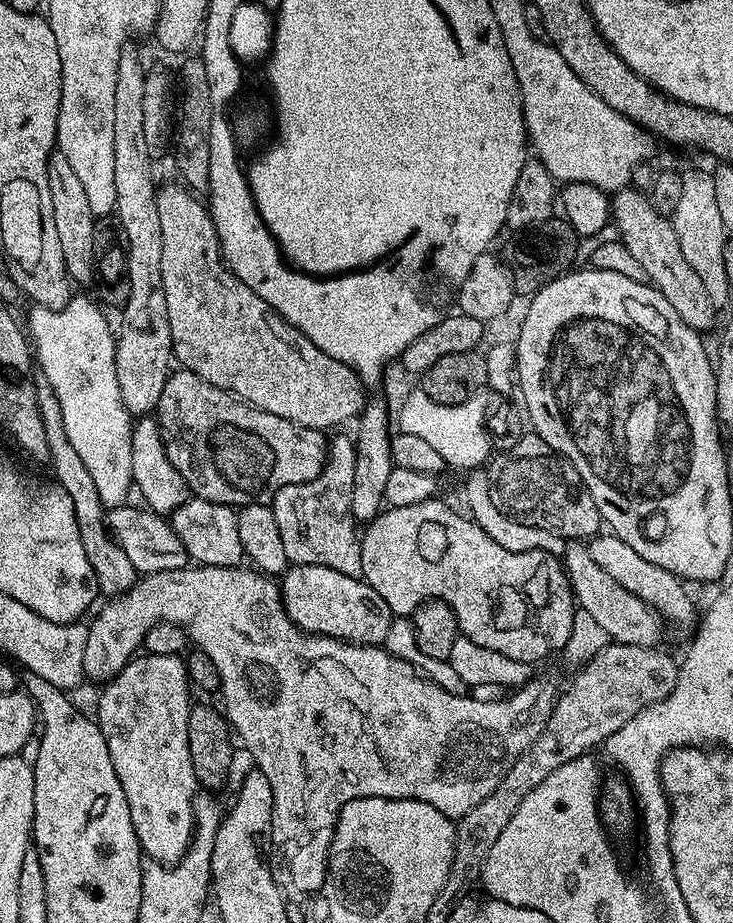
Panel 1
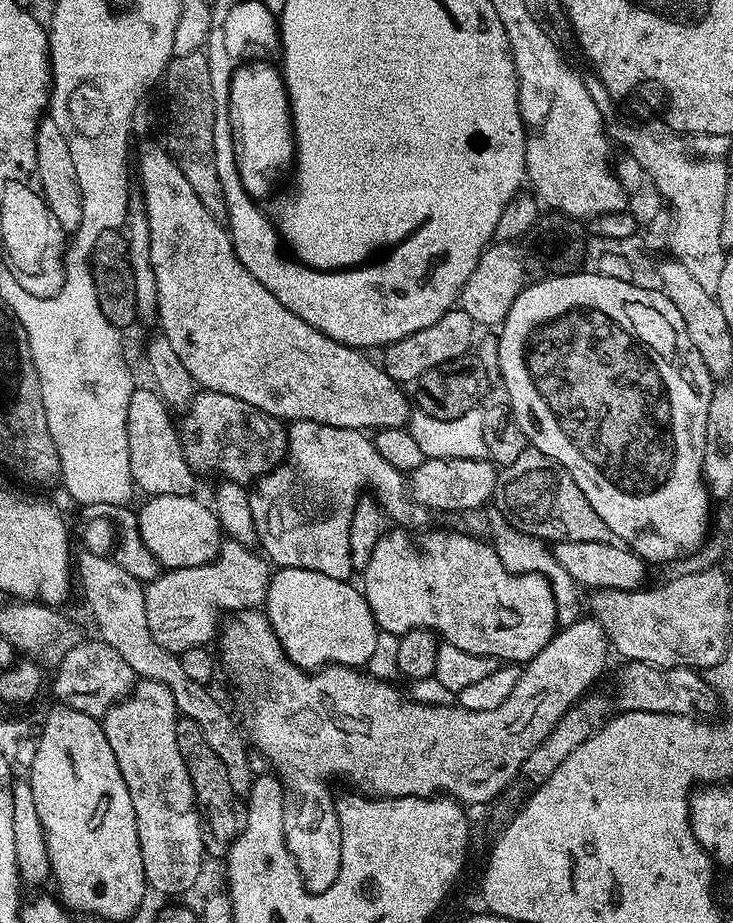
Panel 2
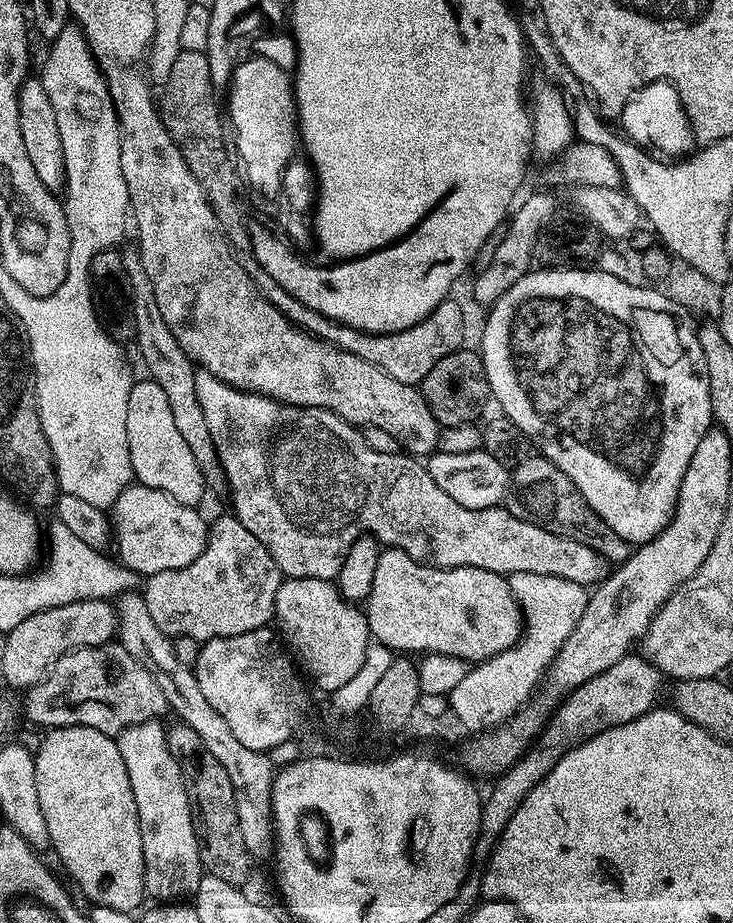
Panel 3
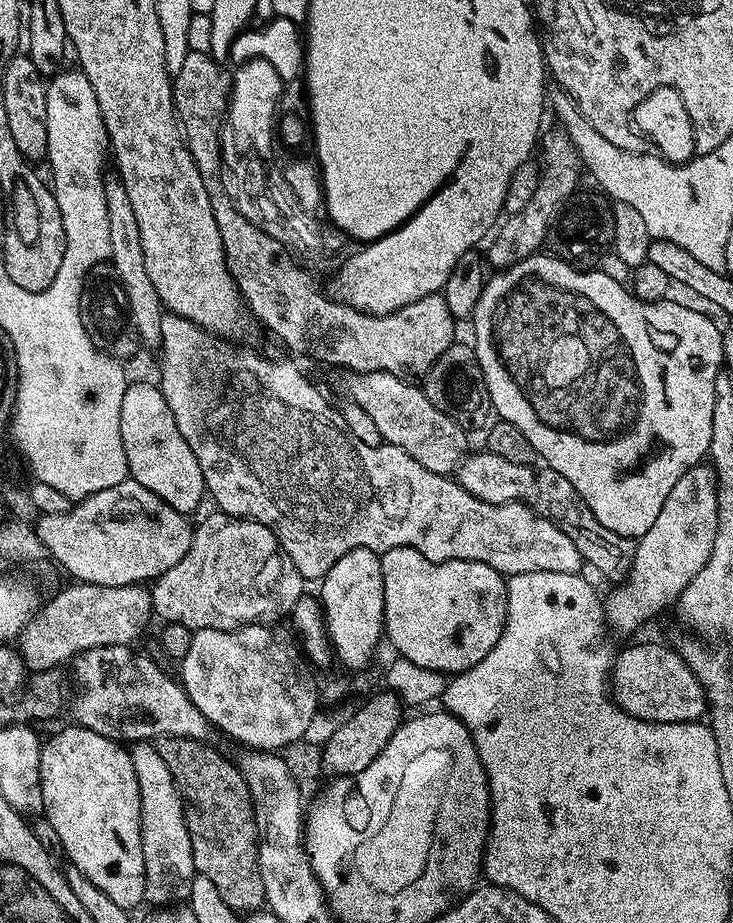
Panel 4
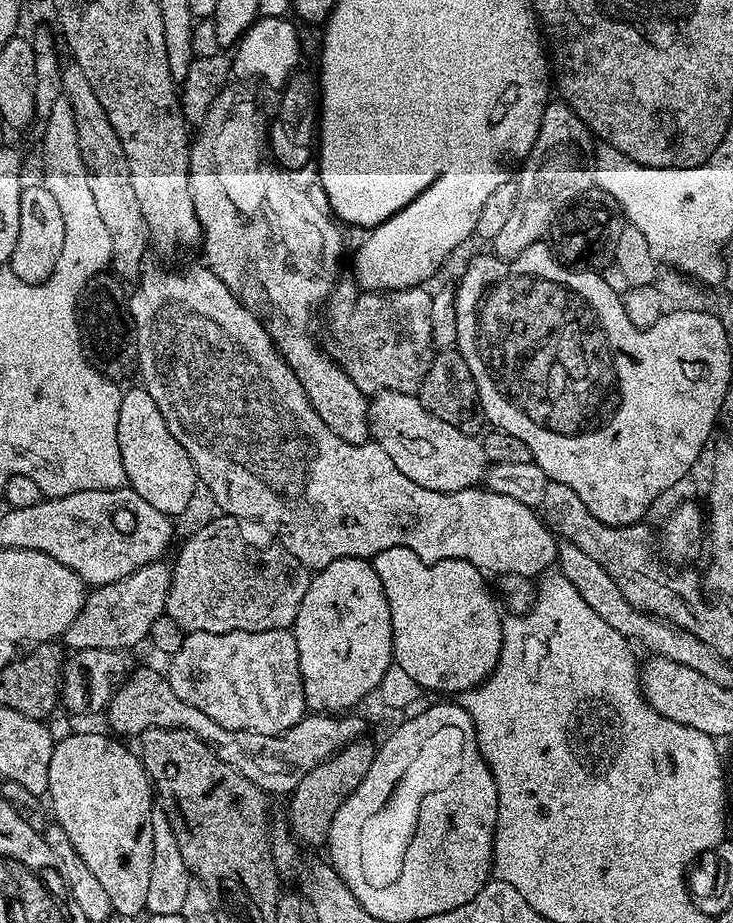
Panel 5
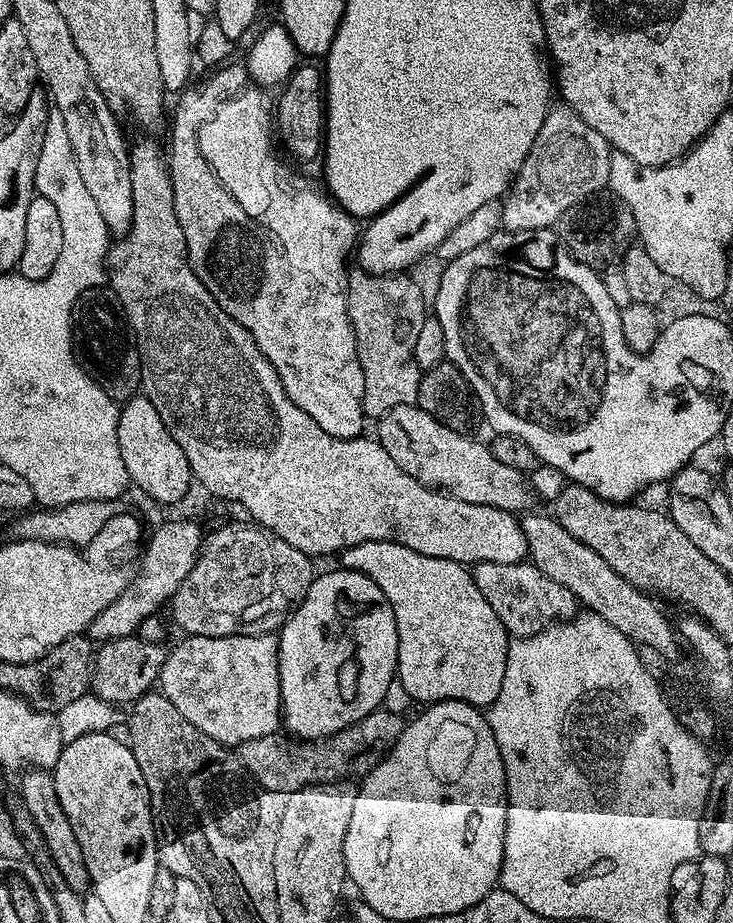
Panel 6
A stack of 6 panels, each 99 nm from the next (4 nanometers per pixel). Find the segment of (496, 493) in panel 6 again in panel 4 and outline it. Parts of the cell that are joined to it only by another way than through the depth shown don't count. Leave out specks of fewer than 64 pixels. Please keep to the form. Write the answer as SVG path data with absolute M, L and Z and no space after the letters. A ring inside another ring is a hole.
M358 372L347 378L344 388L352 395L352 404L374 420L383 443L406 450L414 462L439 476L448 476L460 467L466 455L464 447L468 444L465 429L434 407L423 387L416 385L415 388L412 385L415 383L389 372Z

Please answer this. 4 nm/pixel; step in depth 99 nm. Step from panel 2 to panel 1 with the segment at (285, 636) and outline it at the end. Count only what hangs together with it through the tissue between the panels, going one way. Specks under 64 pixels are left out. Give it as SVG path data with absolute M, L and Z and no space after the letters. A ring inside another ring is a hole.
M293 564L283 573L279 581L280 596L284 599L286 614L300 627L300 631L314 636L329 636L350 644L383 645L386 633L390 631L393 614L390 606L379 596L374 586L367 584L359 575L351 576L340 572L339 567L318 566L317 564Z

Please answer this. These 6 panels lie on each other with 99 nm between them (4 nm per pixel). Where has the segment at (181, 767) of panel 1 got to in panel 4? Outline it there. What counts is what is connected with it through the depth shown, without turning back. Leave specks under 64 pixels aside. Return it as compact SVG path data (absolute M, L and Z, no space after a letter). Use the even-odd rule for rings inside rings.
M136 742L130 751L140 795L144 899L152 906L176 906L187 901L192 892L192 880L198 874L184 821L184 799L176 788L174 774L170 774L170 766L162 762L162 754L158 754L155 743Z

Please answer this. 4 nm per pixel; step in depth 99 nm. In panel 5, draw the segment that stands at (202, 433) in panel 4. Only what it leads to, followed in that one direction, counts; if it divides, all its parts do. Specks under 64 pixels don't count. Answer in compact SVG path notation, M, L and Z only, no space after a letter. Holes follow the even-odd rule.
M206 266L199 267L188 268L185 272L168 273L164 273L160 268L145 267L135 281L136 289L131 289L128 309L136 327L136 345L138 346L136 359L138 376L140 372L141 378L144 379L141 380L142 387L148 391L150 398L154 398L154 402L158 402L158 410L162 410L162 418L166 418L170 426L170 434L174 434L174 438L182 442L182 450L190 454L190 462L196 468L199 483L203 487L204 484L208 487L209 494L216 499L216 504L220 507L219 511L223 515L243 518L245 521L246 519L257 520L258 523L272 528L273 534L277 536L273 537L280 547L286 549L287 552L292 552L294 558L298 558L298 562L302 562L309 570L325 568L330 566L330 562L347 556L371 558L382 550L391 548L409 548L414 550L414 554L418 554L418 558L429 562L465 560L489 573L492 571L505 576L518 574L529 578L539 577L545 571L543 570L544 564L552 564L557 559L557 537L538 515L537 509L526 506L522 502L514 502L514 498L506 498L506 494L489 492L484 486L467 488L461 492L426 490L418 486L418 482L410 482L410 478L406 478L406 474L402 474L402 470L394 466L390 454L386 454L386 450L382 450L380 444L375 442L351 444L338 438L338 434L334 434L334 430L330 430L330 426L326 426L326 422L318 418L314 406L310 406L302 390L302 382L298 382L294 370L281 358L276 343L264 329L264 321L255 316L211 270Z

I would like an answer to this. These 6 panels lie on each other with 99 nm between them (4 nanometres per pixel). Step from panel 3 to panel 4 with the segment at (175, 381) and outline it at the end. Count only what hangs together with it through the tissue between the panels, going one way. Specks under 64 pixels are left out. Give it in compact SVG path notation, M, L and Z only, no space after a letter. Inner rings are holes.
M105 179L106 208L110 218L110 242L112 254L110 263L118 274L120 285L126 290L126 298L130 302L130 314L134 318L134 326L138 326L138 334L145 345L159 345L162 338L162 318L166 309L160 303L158 290L154 290L154 282L150 282L150 274L146 274L146 257L142 252L142 233L138 230L138 217L134 214L134 206L130 206L130 194L126 194L124 185L119 179Z

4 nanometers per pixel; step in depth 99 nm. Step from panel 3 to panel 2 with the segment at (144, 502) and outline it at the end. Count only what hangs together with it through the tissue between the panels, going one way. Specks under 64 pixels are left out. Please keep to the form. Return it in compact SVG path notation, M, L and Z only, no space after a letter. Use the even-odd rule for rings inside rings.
M195 495L190 496L148 496L145 499L145 504L138 508L138 515L136 522L140 527L140 542L146 546L146 550L154 559L156 560L157 565L161 569L163 568L184 568L184 570L191 570L194 566L202 566L203 564L208 564L210 561L216 559L216 556L220 552L220 545L222 543L222 529L218 518L216 517L215 511L207 503L204 504L200 500L196 500Z

